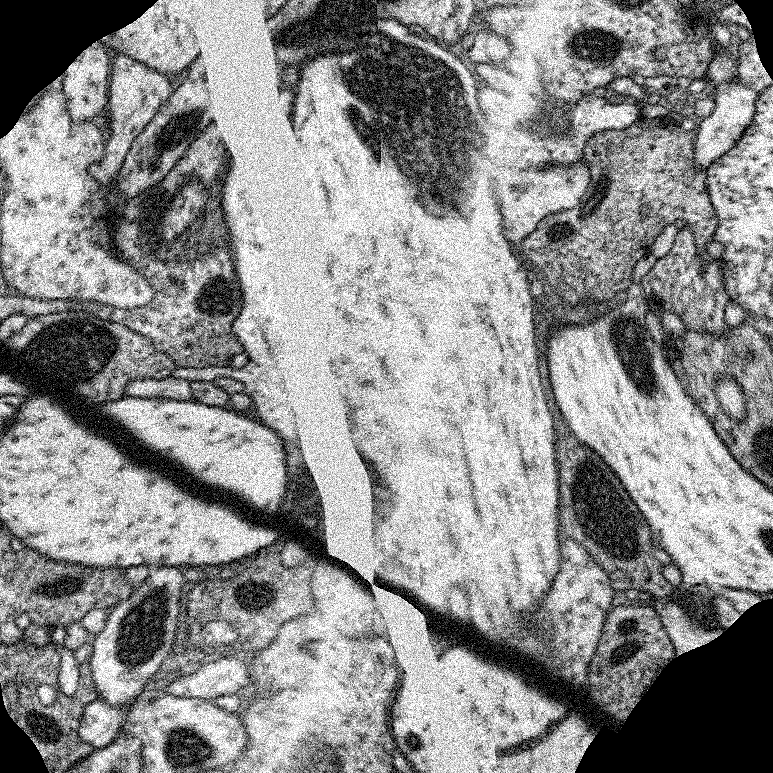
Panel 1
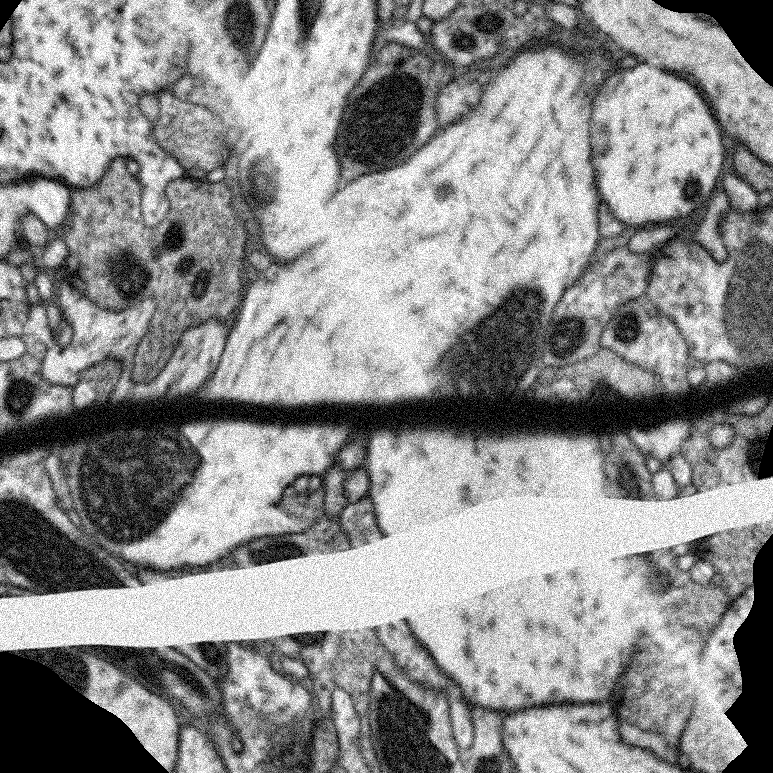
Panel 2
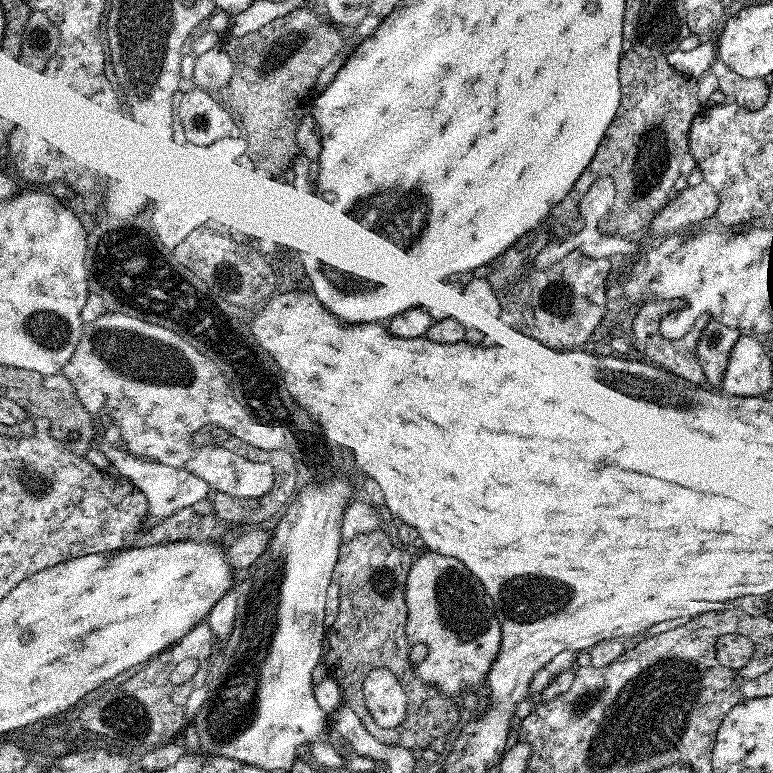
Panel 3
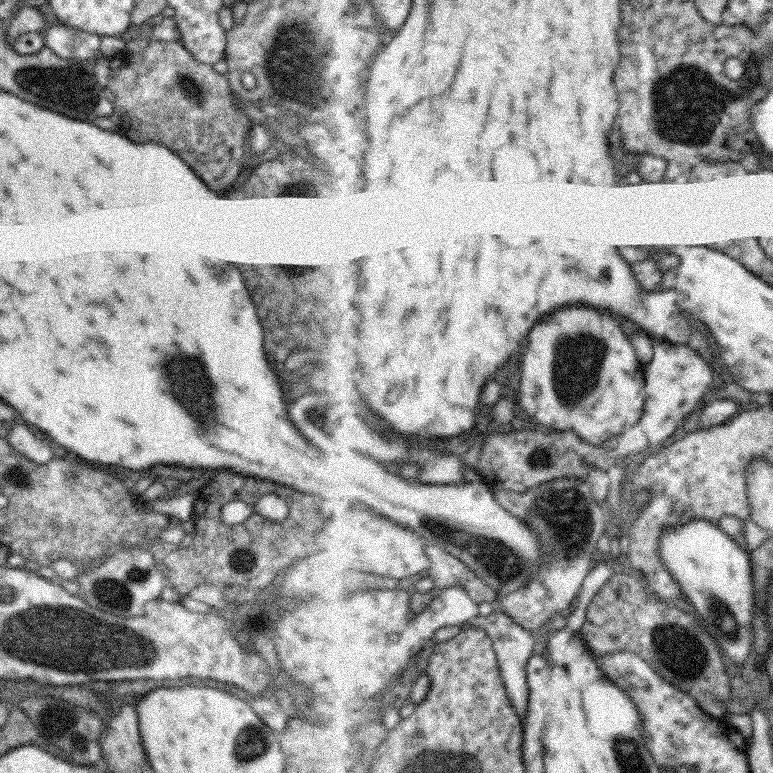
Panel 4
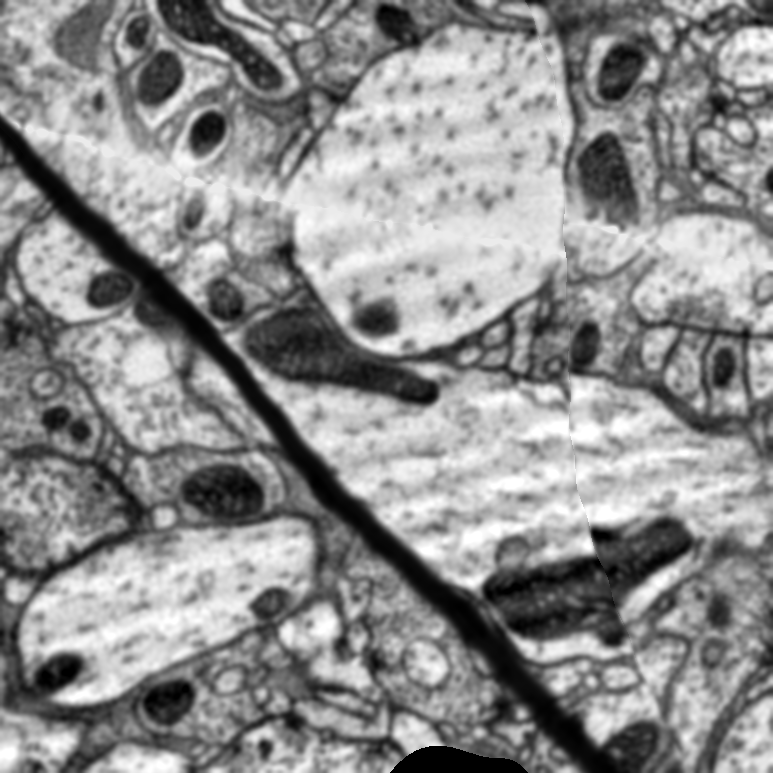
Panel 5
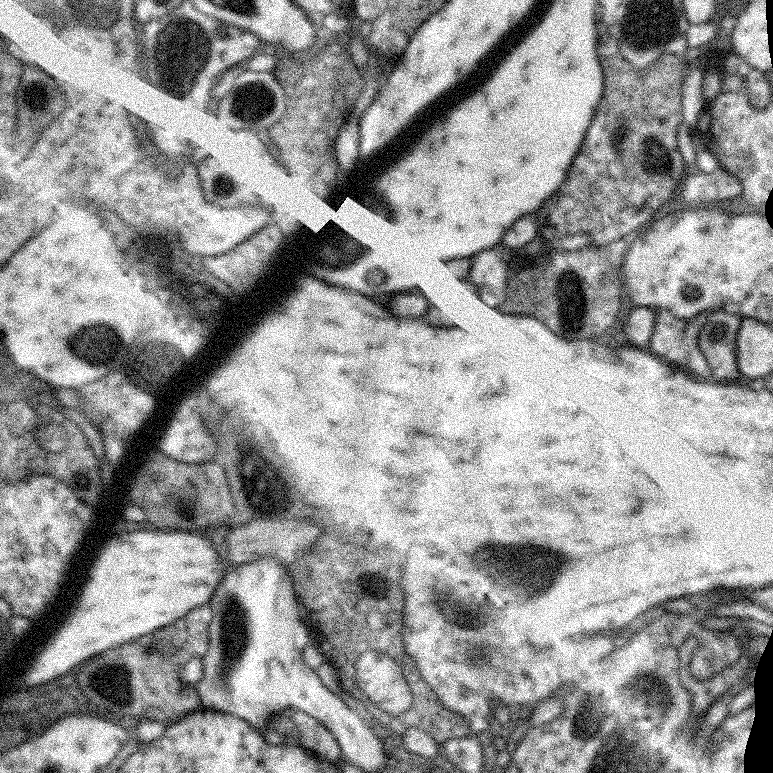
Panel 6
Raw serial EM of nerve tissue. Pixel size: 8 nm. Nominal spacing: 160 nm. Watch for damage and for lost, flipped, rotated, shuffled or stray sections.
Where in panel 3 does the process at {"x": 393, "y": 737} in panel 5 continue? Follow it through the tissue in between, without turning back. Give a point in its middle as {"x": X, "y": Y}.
{"x": 261, "y": 709}

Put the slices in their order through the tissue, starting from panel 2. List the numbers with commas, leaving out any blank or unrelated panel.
2, 1, 5, 6, 3, 4

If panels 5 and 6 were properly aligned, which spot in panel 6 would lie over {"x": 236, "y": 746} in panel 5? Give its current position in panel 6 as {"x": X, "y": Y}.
{"x": 181, "y": 727}

